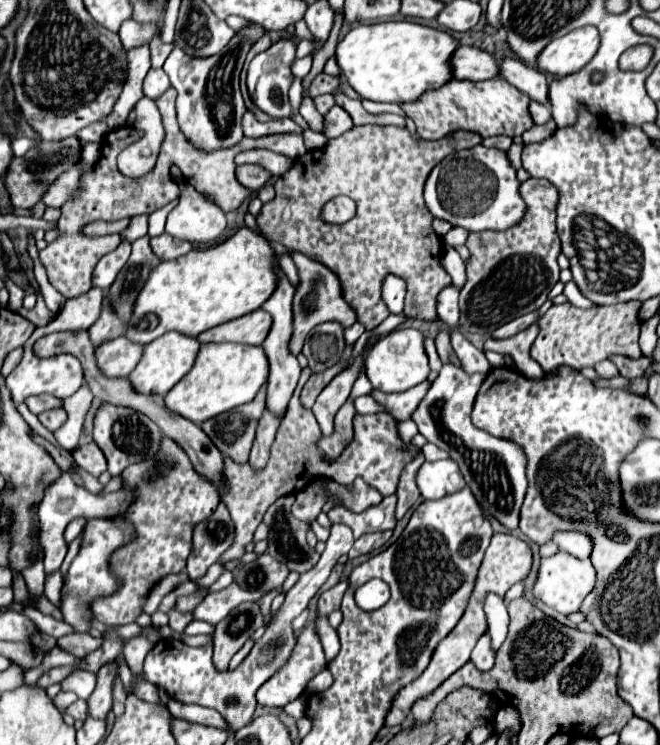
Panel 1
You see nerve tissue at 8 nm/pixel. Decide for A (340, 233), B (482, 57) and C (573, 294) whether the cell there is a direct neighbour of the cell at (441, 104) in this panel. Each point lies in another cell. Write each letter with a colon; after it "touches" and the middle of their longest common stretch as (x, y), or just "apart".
A: touches (453, 131)
B: touches (476, 81)
C: apart

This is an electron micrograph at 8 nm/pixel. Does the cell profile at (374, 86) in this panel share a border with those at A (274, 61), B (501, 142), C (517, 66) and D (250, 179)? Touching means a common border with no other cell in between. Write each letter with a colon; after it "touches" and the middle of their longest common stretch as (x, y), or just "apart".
A: apart
B: apart
C: apart
D: apart

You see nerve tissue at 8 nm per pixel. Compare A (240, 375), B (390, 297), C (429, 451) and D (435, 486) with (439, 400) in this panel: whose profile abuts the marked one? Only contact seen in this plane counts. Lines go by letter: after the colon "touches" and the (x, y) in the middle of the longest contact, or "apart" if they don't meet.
A: apart
B: apart
C: touches (439, 448)
D: touches (457, 465)

